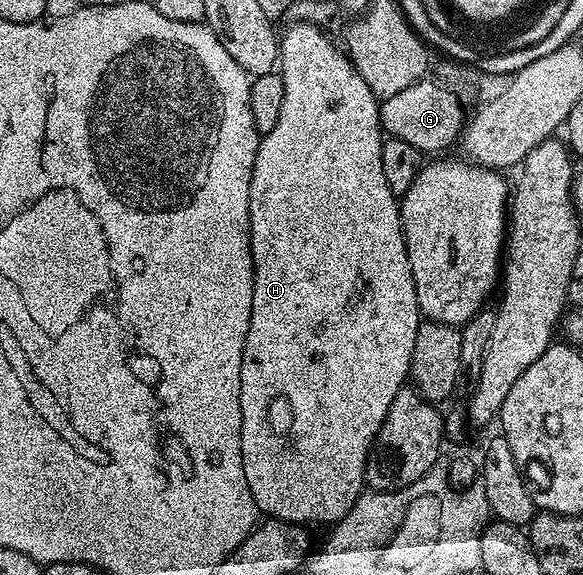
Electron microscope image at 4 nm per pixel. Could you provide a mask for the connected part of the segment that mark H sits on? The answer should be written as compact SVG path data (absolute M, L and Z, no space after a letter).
M291 24L295 25L288 27L287 34L282 34L279 43L278 68L283 74L283 82L285 83L285 99L281 99L281 115L276 119L274 127L259 138L257 159L253 163L253 175L249 183L251 258L253 259L253 271L255 274L253 275L253 311L249 319L249 331L245 339L243 358L241 359L241 375L239 376L239 389L241 391L241 455L243 456L243 466L245 467L245 483L249 483L249 491L253 495L255 505L259 509L260 514L277 521L290 521L292 525L302 525L304 527L327 525L326 527L331 527L350 511L359 494L364 492L365 478L367 476L367 457L371 454L371 447L375 444L375 438L379 435L379 428L383 425L383 420L387 418L389 403L393 403L397 391L404 388L409 381L413 347L417 339L417 327L421 324L421 314L419 304L417 303L417 287L413 287L413 271L409 267L409 255L405 247L405 239L403 238L399 201L393 195L393 191L389 191L389 183L385 183L385 174L381 168L381 147L385 140L385 132L379 123L380 102L377 100L374 91L365 83L365 79L361 79L361 75L355 70L355 64L351 62L351 58L347 56L346 52L338 44L335 46L319 30L322 28L318 24Z

